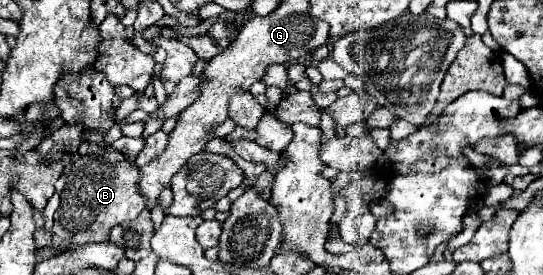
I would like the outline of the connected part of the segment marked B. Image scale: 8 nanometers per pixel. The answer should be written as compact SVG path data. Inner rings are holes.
M108 146L102 156L78 156L68 168L68 180L62 190L60 208L54 214L54 248L62 248L70 244L78 248L88 242L108 240L110 228L114 224L122 224L126 220L134 220L144 208L146 200L142 200L142 192L138 192L138 172L128 156L120 150Z

